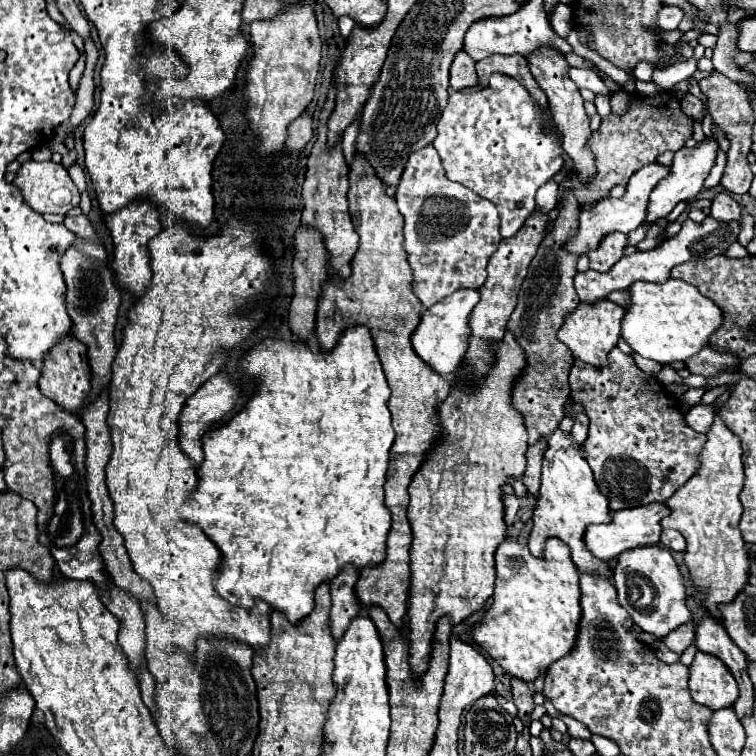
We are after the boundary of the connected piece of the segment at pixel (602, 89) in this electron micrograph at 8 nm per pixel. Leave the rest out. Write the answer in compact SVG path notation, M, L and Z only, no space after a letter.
M568 68L568 74L570 74L570 80L578 86L578 88L588 88L592 90L594 94L602 94L602 96L610 96L610 90L608 86L604 84L604 80L592 72L592 70L586 70L586 68Z

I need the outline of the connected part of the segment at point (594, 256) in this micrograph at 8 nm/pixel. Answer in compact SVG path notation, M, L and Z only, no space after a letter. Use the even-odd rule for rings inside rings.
M620 232L606 234L606 238L602 238L602 242L598 244L598 250L592 250L590 254L586 254L590 258L590 268L598 272L610 270L610 266L614 266L622 258L624 246L626 246L624 234Z

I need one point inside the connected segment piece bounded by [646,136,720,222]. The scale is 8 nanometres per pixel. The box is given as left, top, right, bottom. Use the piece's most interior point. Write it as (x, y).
(691, 166)

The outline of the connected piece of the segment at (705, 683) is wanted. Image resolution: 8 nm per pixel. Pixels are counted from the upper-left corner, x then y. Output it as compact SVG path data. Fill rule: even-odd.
M696 652L690 666L690 694L698 704L718 710L736 702L738 686L720 658Z

